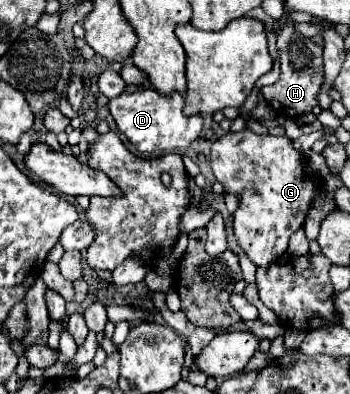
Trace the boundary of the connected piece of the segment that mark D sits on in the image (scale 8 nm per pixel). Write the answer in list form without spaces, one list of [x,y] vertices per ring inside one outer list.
[[[128,85],[118,97],[108,101],[108,109],[118,125],[118,129],[128,137],[128,141],[140,153],[154,153],[166,149],[186,149],[202,131],[202,117],[186,117],[182,113],[184,97],[180,93],[164,95],[156,89],[146,89],[140,85]]]

